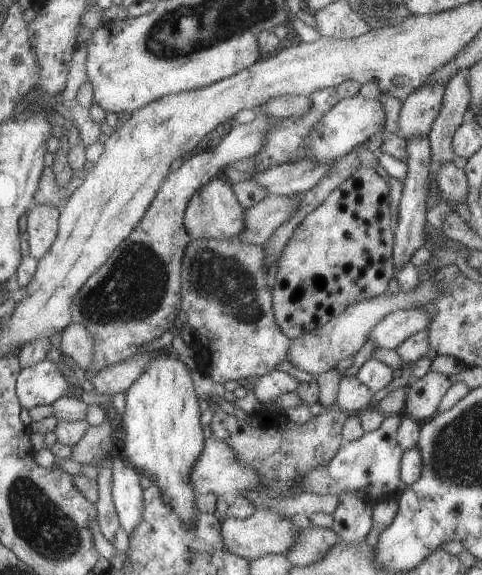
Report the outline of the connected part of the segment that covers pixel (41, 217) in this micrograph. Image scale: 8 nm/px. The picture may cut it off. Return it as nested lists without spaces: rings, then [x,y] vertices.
[[[49,204],[31,205],[26,212],[29,255],[38,261],[55,240],[58,228],[58,207]]]

